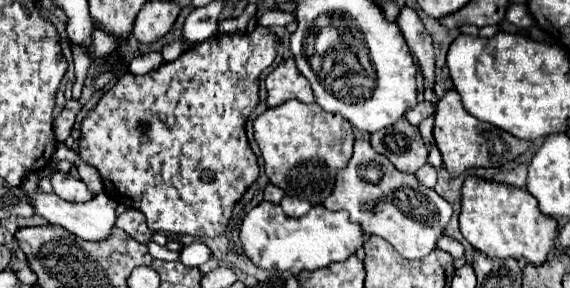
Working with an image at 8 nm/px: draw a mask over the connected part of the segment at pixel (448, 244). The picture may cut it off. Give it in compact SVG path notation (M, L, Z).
M442 234L442 236L438 238L438 244L436 244L436 246L438 246L440 250L452 254L454 258L462 258L462 256L464 256L464 248L462 248L462 244L460 244L458 240L446 236L446 234Z

